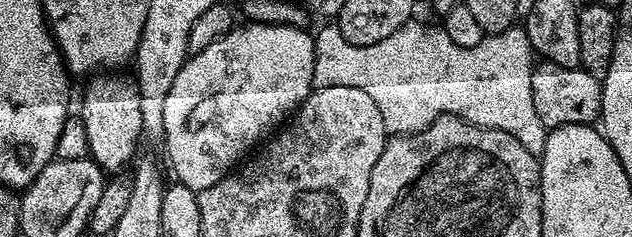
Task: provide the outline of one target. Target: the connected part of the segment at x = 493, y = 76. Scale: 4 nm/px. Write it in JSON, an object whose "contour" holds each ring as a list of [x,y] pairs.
{"contour":[[[412,19],[403,25],[397,31],[393,31],[393,35],[389,35],[385,39],[381,39],[372,45],[354,45],[349,43],[341,31],[331,23],[327,23],[320,33],[314,34],[315,38],[315,58],[313,59],[313,79],[315,80],[315,89],[324,89],[325,87],[357,87],[360,91],[365,91],[365,95],[373,95],[373,103],[377,103],[377,107],[381,110],[381,119],[385,119],[385,127],[388,134],[406,135],[408,133],[420,133],[422,129],[428,129],[438,117],[444,115],[449,117],[460,117],[462,121],[467,121],[471,125],[480,125],[483,129],[500,129],[509,135],[513,135],[513,139],[517,139],[521,143],[521,147],[525,147],[525,151],[529,151],[537,158],[542,158],[545,151],[545,143],[547,142],[547,134],[549,132],[541,123],[541,119],[537,119],[537,111],[533,107],[533,79],[531,78],[531,70],[533,68],[533,50],[529,39],[527,38],[527,30],[523,27],[512,27],[501,34],[493,34],[484,36],[481,43],[477,43],[473,47],[466,49],[457,43],[453,43],[453,39],[449,39],[449,35],[443,32],[442,28],[426,29],[423,25],[418,25],[418,20]]]}

